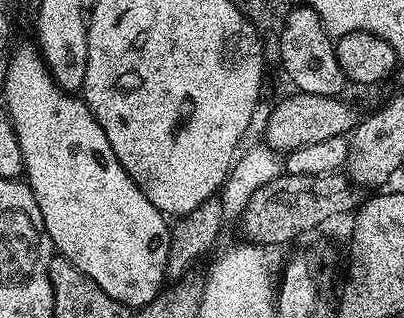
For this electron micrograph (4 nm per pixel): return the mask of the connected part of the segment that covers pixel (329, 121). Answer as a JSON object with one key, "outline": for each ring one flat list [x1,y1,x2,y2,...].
{"outline":[[290,92,287,98,282,98,270,110,270,115,266,118,266,138,265,145,276,151,279,156,291,154,296,148,304,148,304,144,317,144,319,140,332,140,349,135,350,131,358,125,360,114,357,114,348,103,345,97,339,96,316,96,315,94,303,94,301,92]]}

